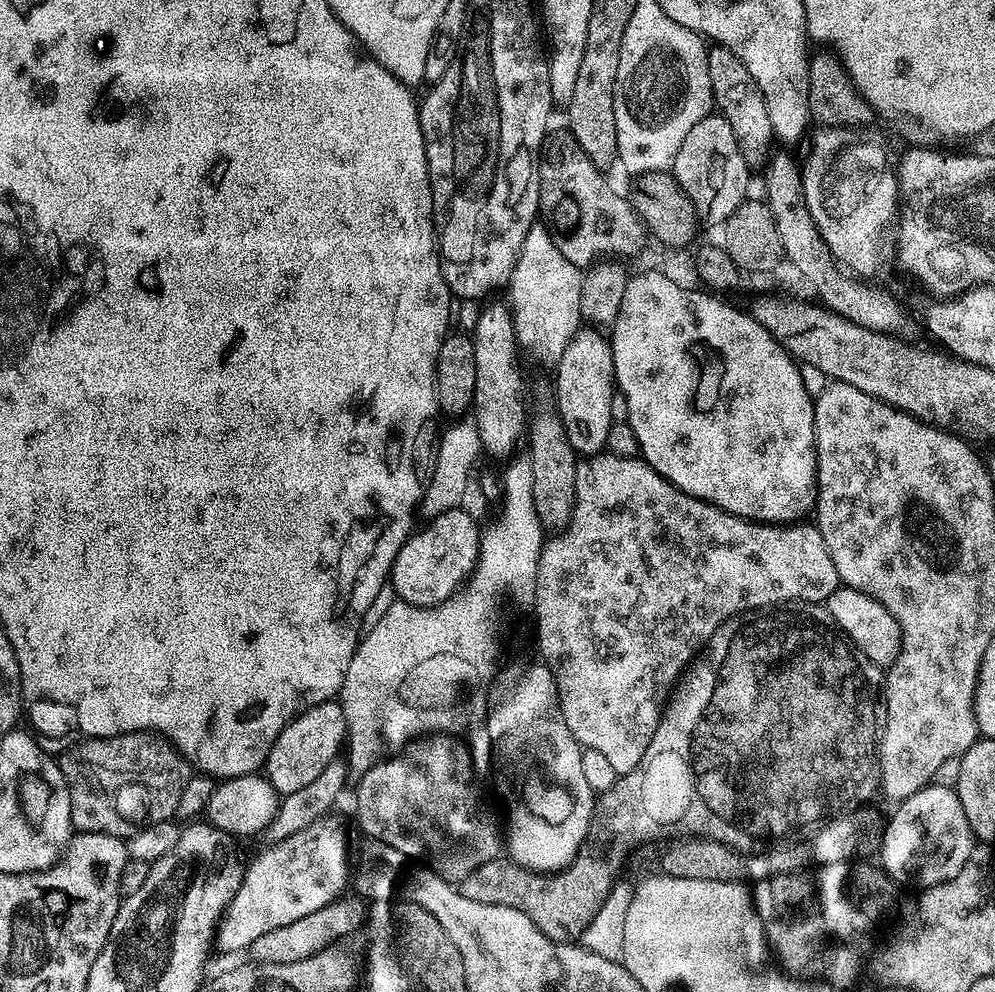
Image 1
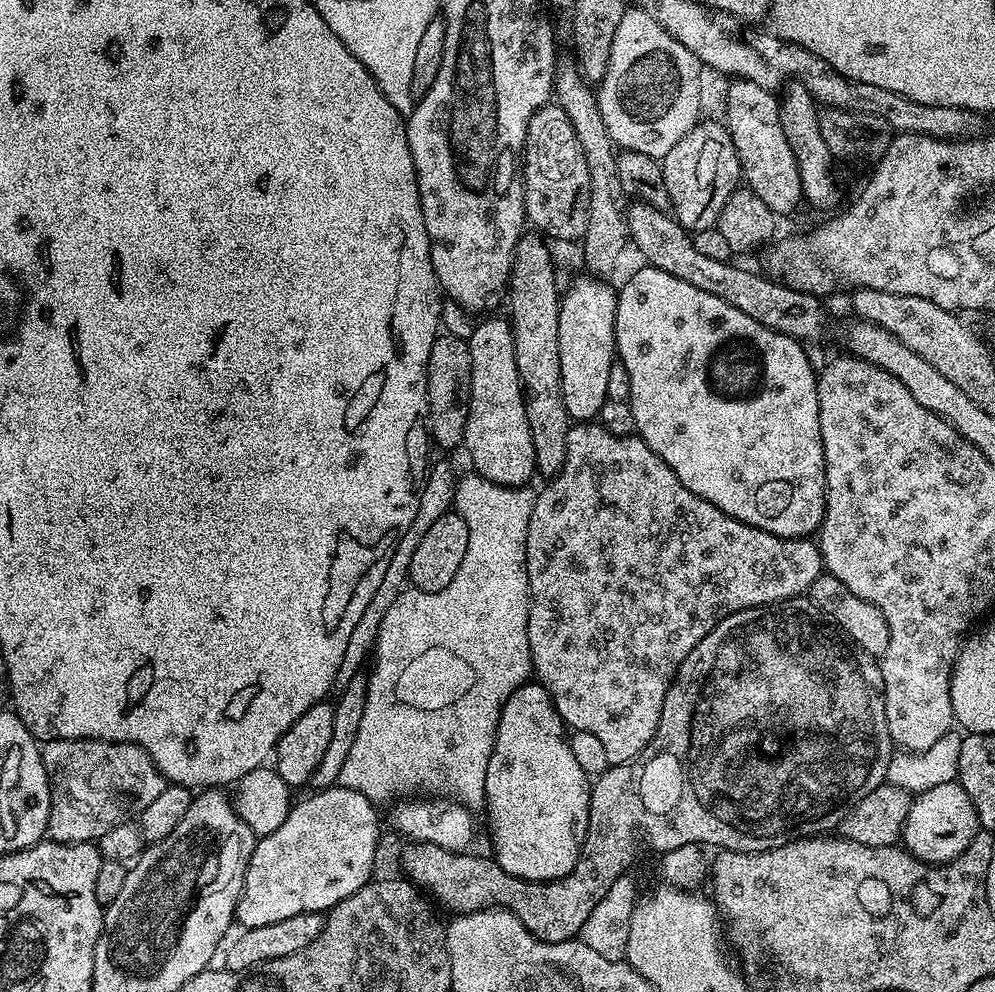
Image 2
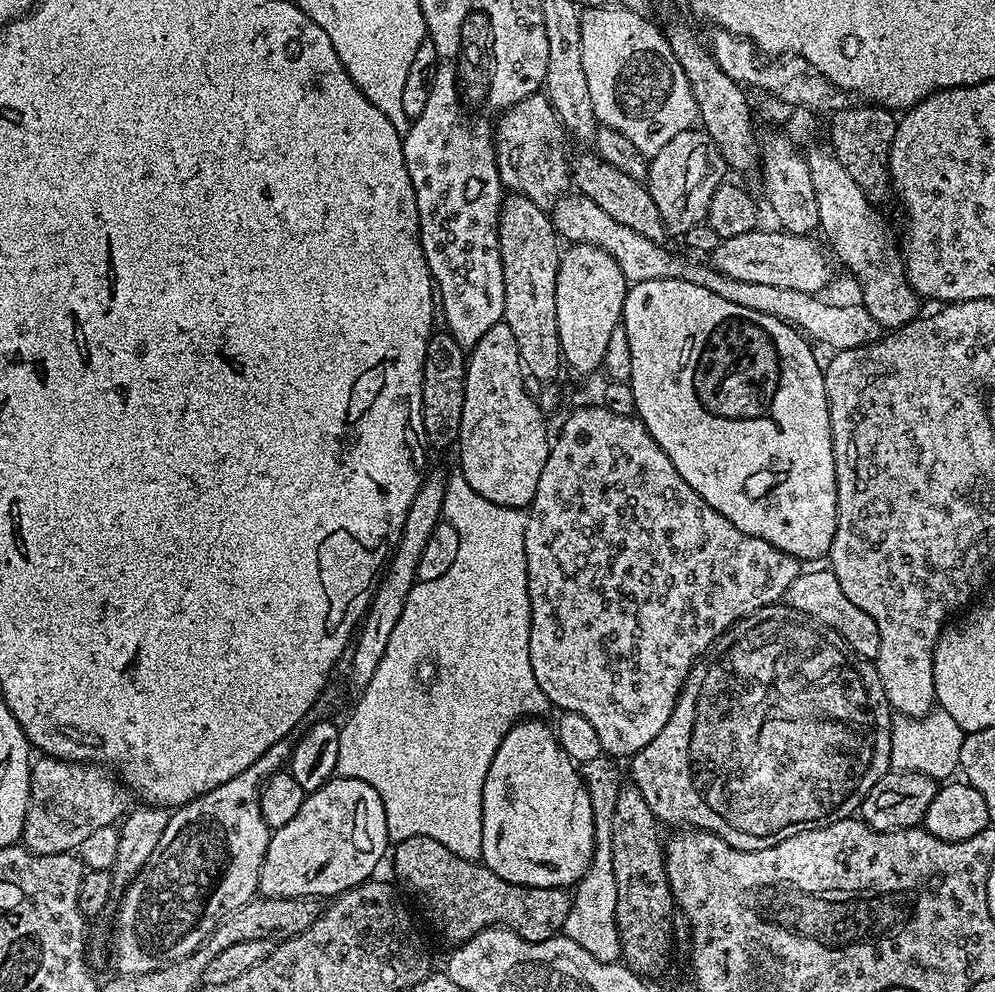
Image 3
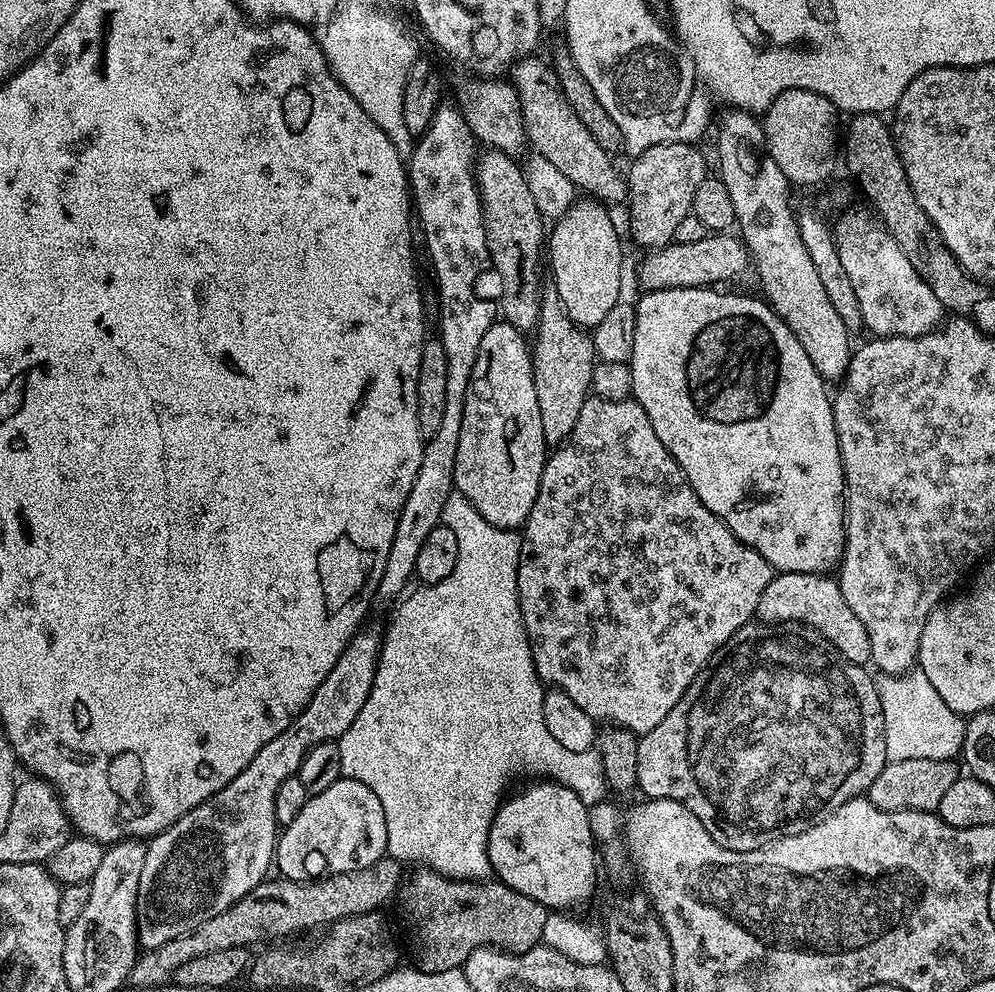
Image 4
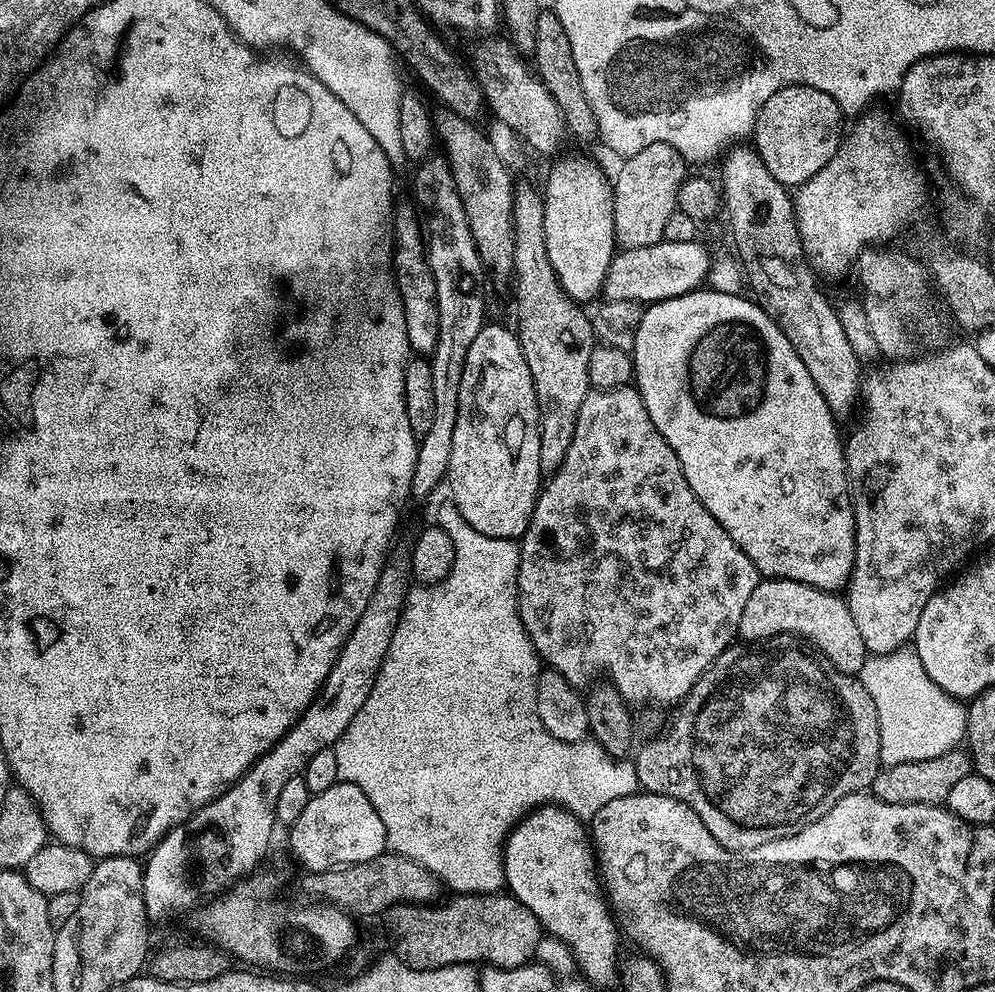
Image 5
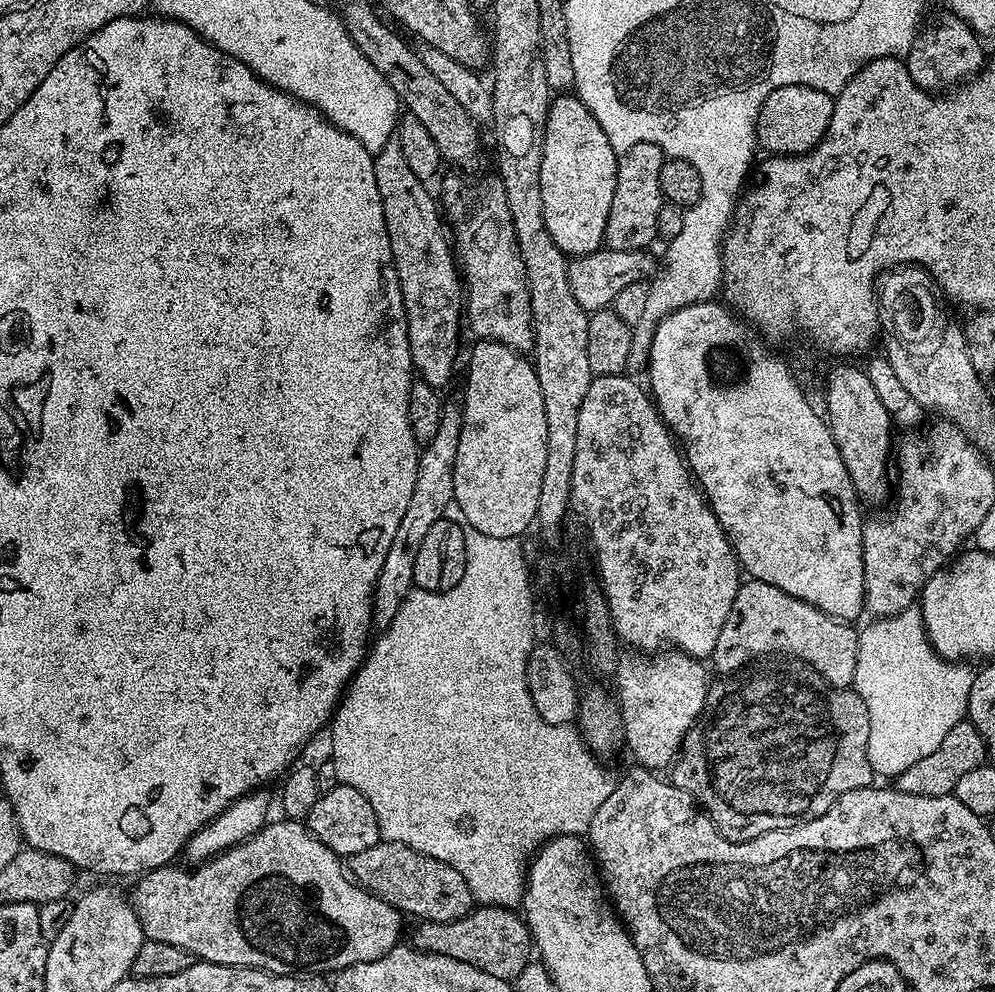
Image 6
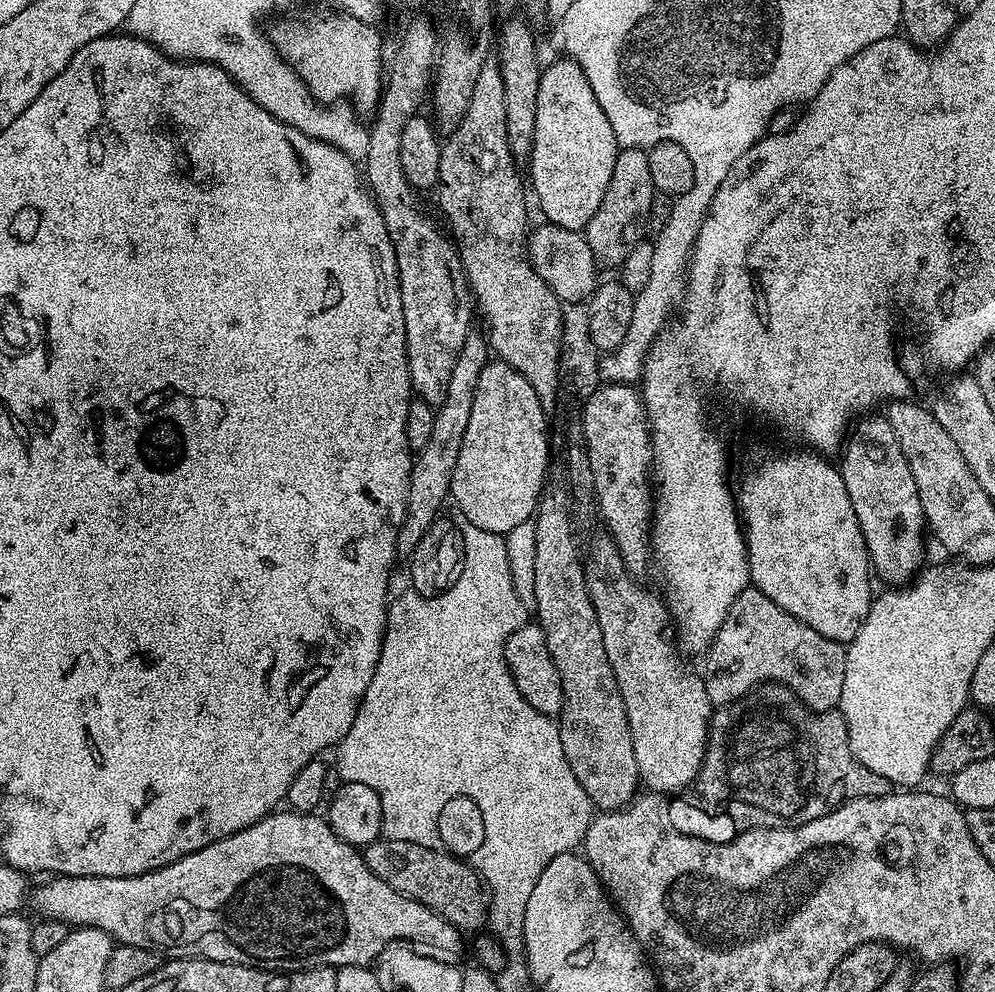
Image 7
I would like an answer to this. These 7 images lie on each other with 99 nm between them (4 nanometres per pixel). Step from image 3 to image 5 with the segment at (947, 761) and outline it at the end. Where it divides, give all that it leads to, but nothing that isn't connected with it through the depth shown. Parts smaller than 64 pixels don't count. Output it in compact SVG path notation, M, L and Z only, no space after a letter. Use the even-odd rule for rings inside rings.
M906 651L869 655L858 674L878 710L880 763L884 766L938 758L946 750L961 747L968 730L967 707L932 681L915 651Z

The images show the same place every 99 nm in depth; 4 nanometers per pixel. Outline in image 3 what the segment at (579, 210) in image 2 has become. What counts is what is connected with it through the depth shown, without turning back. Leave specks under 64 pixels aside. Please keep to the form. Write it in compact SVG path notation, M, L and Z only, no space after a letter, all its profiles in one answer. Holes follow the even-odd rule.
M533 94L527 96L522 98L522 102L518 102L513 108L508 108L500 113L494 124L494 135L496 137L498 174L500 175L500 181L504 183L505 189L530 198L530 202L534 202L542 209L552 206L561 196L569 191L570 156L568 160L568 152L564 149L566 133L564 125L556 117L556 112L548 101L547 95Z

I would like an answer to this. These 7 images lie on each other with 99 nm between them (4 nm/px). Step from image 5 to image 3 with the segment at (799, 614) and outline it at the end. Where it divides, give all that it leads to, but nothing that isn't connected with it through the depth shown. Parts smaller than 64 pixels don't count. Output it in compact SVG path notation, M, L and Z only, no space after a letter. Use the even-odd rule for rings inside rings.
M827 567L820 568L817 572L801 571L800 576L794 578L794 582L790 582L784 600L791 608L797 608L799 612L810 614L818 622L830 626L830 630L838 630L838 634L842 634L844 641L855 652L866 660L875 661L880 645L878 622L874 622L874 618L870 618L866 610L854 606L854 602L846 598L838 578Z

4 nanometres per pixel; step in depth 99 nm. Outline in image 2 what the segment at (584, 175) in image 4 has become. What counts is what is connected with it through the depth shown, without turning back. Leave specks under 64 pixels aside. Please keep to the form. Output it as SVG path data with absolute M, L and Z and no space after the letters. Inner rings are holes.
M632 202L627 205L626 219L631 243L636 243L637 250L648 259L645 261L651 267L666 274L674 274L674 278L690 282L690 286L698 286L698 290L706 290L706 294L714 294L714 298L730 302L730 306L742 310L742 314L750 314L754 322L762 322L762 326L795 340L809 342L823 334L828 316L820 305L821 297L789 288L759 271L756 273L748 268L735 268L735 263L714 262L714 258L698 254L689 232L663 209Z

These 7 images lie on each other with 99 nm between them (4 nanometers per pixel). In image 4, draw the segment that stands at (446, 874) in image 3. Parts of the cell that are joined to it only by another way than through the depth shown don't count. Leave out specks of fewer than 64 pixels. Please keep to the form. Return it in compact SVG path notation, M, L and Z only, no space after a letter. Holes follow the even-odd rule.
M427 866L413 868L409 876L407 873L398 901L408 932L416 939L414 964L421 972L463 969L466 958L479 948L529 952L541 943L549 909L534 902L534 898L518 894L518 890L495 878L452 880Z

